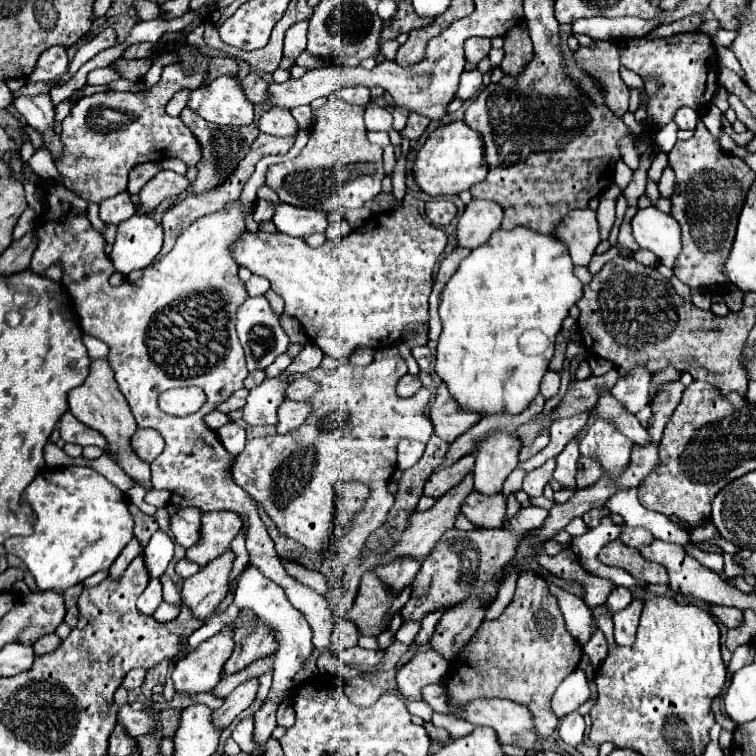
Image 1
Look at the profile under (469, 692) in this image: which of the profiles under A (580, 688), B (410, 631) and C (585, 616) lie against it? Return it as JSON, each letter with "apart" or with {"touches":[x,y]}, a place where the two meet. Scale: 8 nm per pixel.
{"A":{"touches":[555,691]},"B":"apart","C":{"touches":[562,614]}}

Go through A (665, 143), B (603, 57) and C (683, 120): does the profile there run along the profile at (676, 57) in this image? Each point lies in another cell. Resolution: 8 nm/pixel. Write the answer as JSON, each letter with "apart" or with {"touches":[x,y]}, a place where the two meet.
{"A":{"touches":[664,125]},"B":{"touches":[618,54]},"C":{"touches":[689,108]}}

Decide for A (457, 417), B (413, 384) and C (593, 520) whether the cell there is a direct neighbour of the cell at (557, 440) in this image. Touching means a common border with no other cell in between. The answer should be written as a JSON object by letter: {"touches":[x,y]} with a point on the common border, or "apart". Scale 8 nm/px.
{"A":"apart","B":"apart","C":"apart"}

